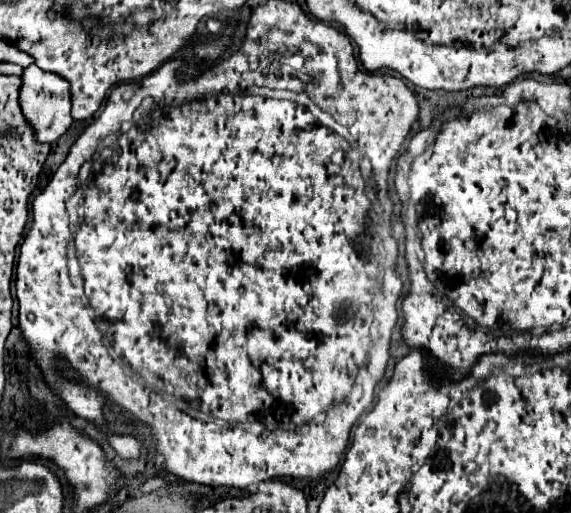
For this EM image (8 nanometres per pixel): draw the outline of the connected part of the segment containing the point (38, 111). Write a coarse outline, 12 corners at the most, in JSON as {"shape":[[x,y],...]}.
{"shape":[[27,66],[19,106],[35,140],[51,144],[73,122],[67,80]]}

